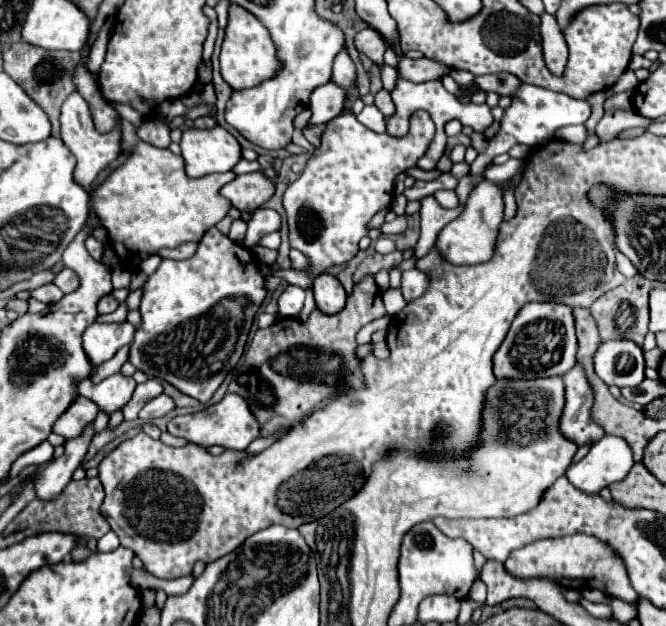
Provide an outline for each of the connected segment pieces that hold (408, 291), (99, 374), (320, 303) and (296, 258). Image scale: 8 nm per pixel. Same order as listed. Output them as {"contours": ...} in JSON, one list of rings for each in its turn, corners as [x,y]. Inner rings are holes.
{"contours":[[[[409,269],[409,271],[405,271],[403,279],[401,279],[403,297],[407,301],[413,301],[413,299],[421,297],[429,289],[429,283],[429,277],[421,269]]],[[[130,344],[122,347],[112,359],[96,369],[95,373],[90,377],[90,380],[94,384],[98,384],[113,373],[119,372],[122,365],[128,360],[129,350]]],[[[329,273],[317,275],[313,281],[313,291],[315,291],[317,309],[321,309],[323,313],[331,315],[331,313],[337,313],[343,309],[347,293],[337,277],[333,277]]],[[[291,251],[291,267],[297,271],[309,271],[311,269],[311,261],[307,259],[307,255],[303,255],[301,251]]]]}

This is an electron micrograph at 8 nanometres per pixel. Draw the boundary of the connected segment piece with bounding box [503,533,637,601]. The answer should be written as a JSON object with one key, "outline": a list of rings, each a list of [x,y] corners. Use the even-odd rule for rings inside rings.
{"outline":[[[579,533],[559,537],[559,539],[543,539],[543,541],[525,545],[519,551],[513,551],[503,565],[507,573],[517,579],[545,577],[567,589],[569,587],[577,591],[601,589],[603,593],[611,597],[621,597],[625,601],[637,601],[637,593],[633,591],[629,583],[623,559],[617,553],[613,553],[605,543],[589,535]]]}

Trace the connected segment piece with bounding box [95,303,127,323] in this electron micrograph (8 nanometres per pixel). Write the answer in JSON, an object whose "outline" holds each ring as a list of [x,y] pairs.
{"outline":[[[121,303],[121,307],[119,307],[117,311],[113,311],[113,313],[109,313],[109,315],[99,315],[95,321],[97,321],[97,323],[121,323],[121,321],[125,321],[125,319],[127,319],[127,305]]]}

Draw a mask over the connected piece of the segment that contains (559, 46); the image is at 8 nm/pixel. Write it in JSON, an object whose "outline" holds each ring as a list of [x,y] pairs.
{"outline":[[[549,13],[541,15],[541,37],[543,37],[543,55],[545,55],[547,69],[553,75],[561,77],[567,63],[567,43],[557,27],[555,15]]]}

